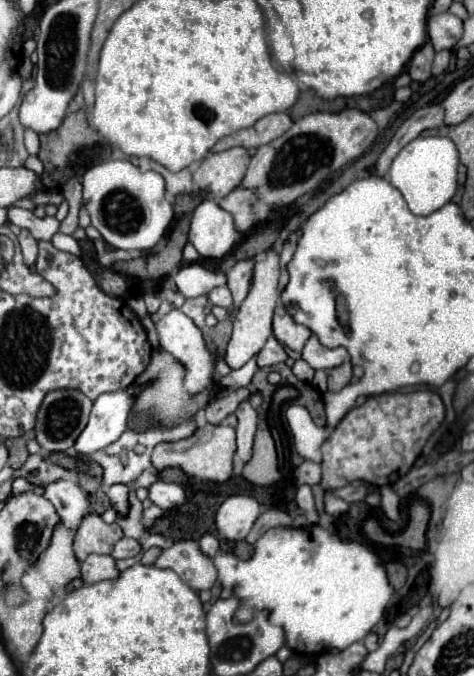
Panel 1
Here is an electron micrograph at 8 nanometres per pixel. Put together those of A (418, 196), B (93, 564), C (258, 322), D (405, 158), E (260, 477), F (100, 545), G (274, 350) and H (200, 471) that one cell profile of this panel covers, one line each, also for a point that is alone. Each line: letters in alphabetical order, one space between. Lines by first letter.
A D
B
C
E
F
G
H

